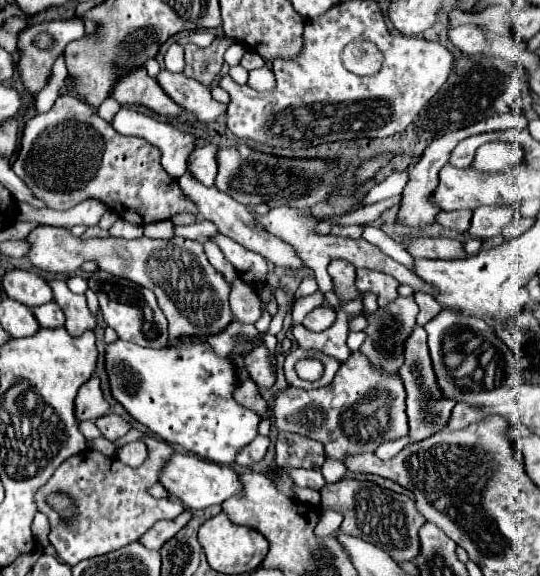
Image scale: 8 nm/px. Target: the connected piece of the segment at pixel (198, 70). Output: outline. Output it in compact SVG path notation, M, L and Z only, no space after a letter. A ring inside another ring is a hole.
M215 37L209 47L197 47L193 43L185 45L185 75L197 79L199 83L205 83L207 87L217 79L223 67L223 55L233 45L233 39L229 37Z

